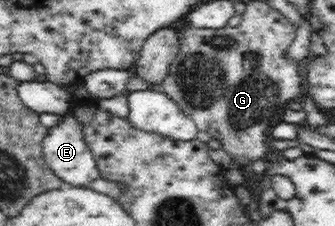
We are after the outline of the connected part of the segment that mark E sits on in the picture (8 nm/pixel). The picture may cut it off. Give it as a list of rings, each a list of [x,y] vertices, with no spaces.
[[[70,110],[64,115],[63,123],[48,129],[49,135],[42,140],[42,153],[47,166],[53,170],[57,177],[61,178],[67,185],[75,187],[87,187],[94,179],[99,178],[99,170],[92,152],[88,149],[87,141],[84,139],[83,128],[75,117],[75,112]]]

